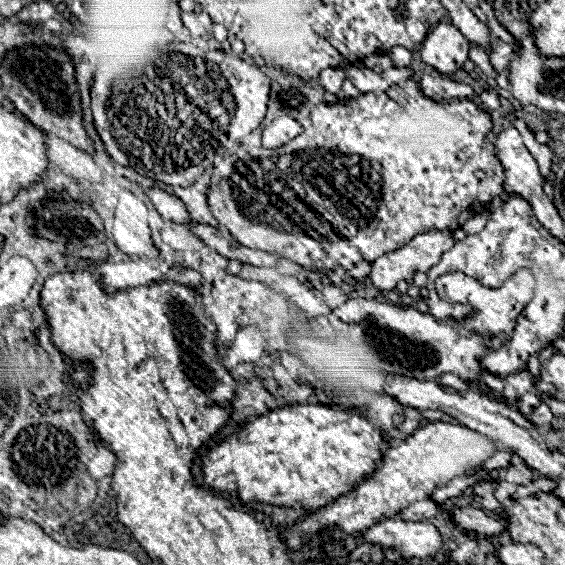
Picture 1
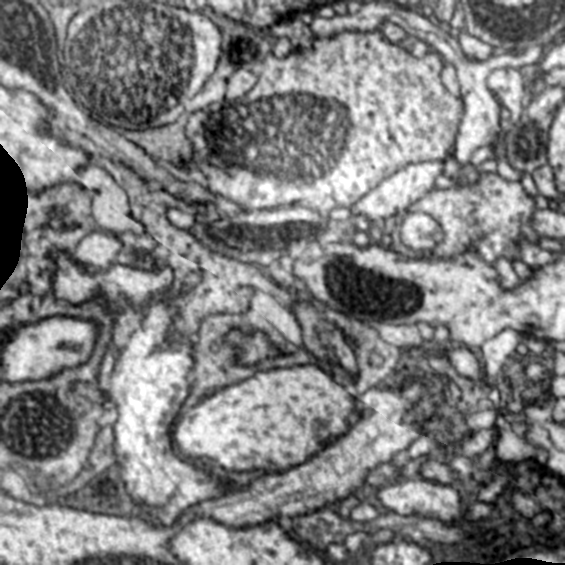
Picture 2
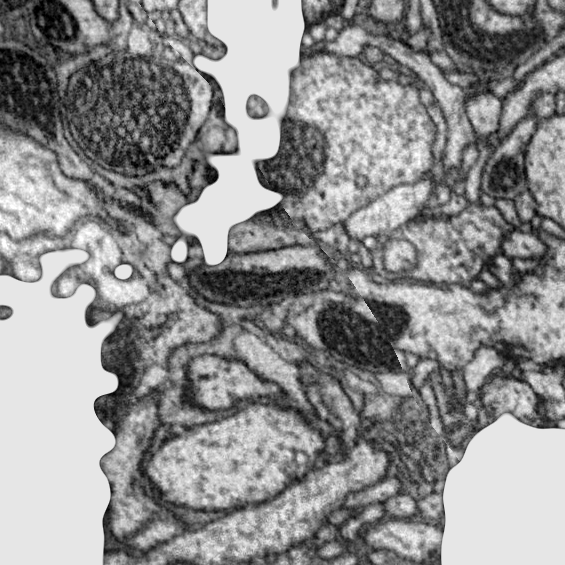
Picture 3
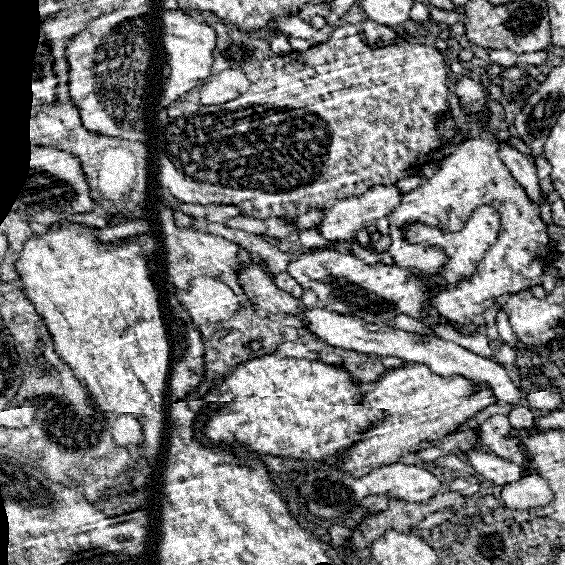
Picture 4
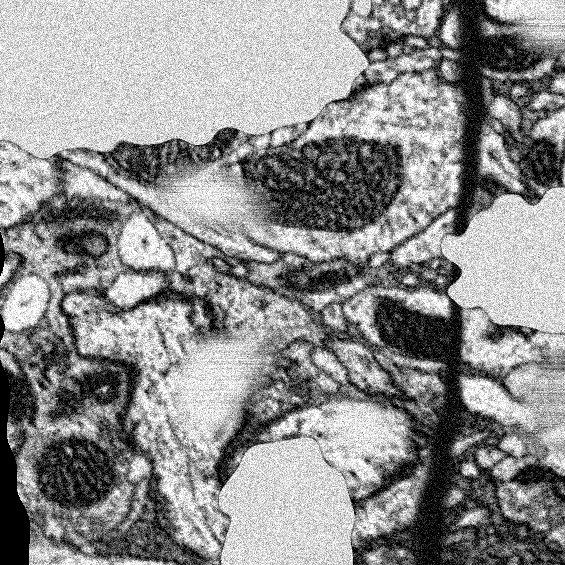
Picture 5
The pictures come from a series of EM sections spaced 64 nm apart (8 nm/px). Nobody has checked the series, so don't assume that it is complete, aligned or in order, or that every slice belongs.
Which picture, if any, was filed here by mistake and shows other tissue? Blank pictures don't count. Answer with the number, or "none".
none

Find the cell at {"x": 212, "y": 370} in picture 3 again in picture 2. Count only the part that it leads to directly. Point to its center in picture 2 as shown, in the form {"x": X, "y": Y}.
{"x": 255, "y": 348}

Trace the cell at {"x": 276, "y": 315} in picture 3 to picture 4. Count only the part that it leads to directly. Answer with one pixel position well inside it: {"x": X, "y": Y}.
{"x": 286, "y": 282}

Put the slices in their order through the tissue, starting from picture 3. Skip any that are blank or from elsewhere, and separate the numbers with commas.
3, 2, 5, 1, 4

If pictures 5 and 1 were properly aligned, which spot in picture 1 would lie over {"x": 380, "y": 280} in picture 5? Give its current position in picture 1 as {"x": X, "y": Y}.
{"x": 366, "y": 291}

